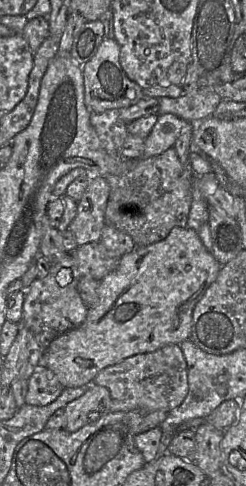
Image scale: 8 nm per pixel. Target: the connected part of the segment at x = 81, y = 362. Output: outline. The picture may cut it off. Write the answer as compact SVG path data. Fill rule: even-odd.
M187 226L174 227L165 239L144 247L136 247L131 252L121 256L117 268L99 281L97 305L89 306L87 317L82 325L59 335L49 344L40 359L40 366L51 370L64 388L74 388L93 383L93 379L101 370L118 364L126 358L137 354L150 353L169 344L180 345L190 339L193 310L205 291L216 279L221 267L222 265L216 260L212 252L204 246L197 232Z

